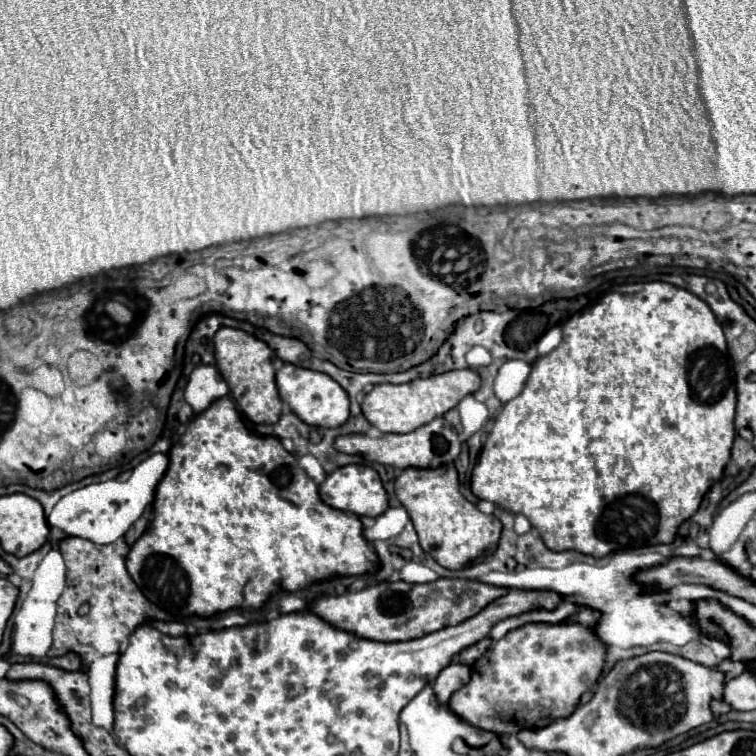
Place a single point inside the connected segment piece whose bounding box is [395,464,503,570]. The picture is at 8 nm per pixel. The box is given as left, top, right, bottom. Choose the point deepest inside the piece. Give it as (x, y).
(451, 530)

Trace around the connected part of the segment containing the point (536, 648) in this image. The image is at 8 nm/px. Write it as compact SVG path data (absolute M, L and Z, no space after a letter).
M583 606L579 610L579 622L559 626L527 624L511 630L505 638L493 642L471 666L471 682L451 696L451 710L467 724L499 734L517 734L521 728L541 728L557 718L569 716L581 694L597 682L603 670L605 646L591 630L597 618L599 612Z

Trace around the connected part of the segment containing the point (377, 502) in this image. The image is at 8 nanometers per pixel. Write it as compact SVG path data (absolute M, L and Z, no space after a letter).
M351 464L351 466L337 468L319 486L319 496L331 508L337 508L337 510L343 510L343 512L351 512L351 514L357 514L357 516L373 516L373 518L377 518L389 508L387 492L385 492L385 488L381 484L379 474L373 468L369 468L369 466Z

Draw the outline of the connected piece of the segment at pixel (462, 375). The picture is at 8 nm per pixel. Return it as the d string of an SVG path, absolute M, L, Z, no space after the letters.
M451 370L445 374L429 376L425 380L413 380L407 384L377 384L363 400L361 410L365 418L385 434L407 434L419 426L443 416L447 410L455 408L465 396L475 394L481 386L481 378L475 370Z

